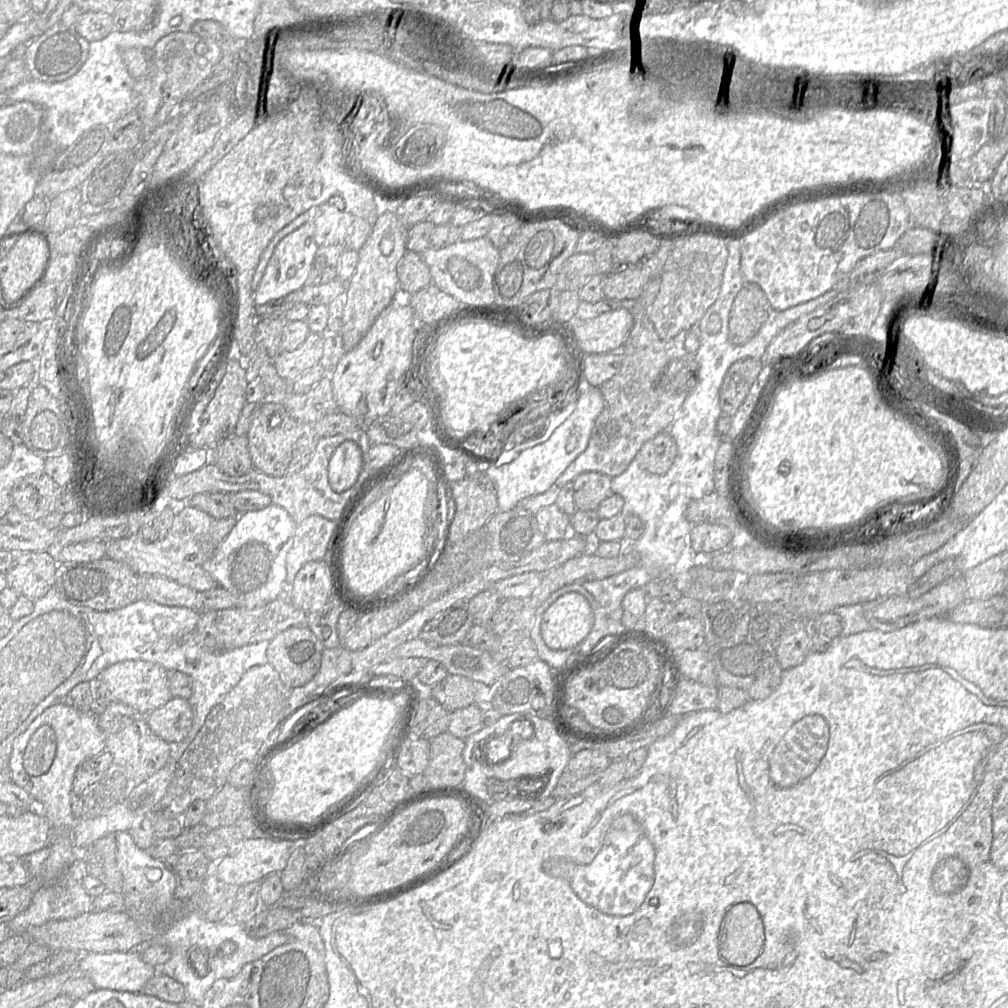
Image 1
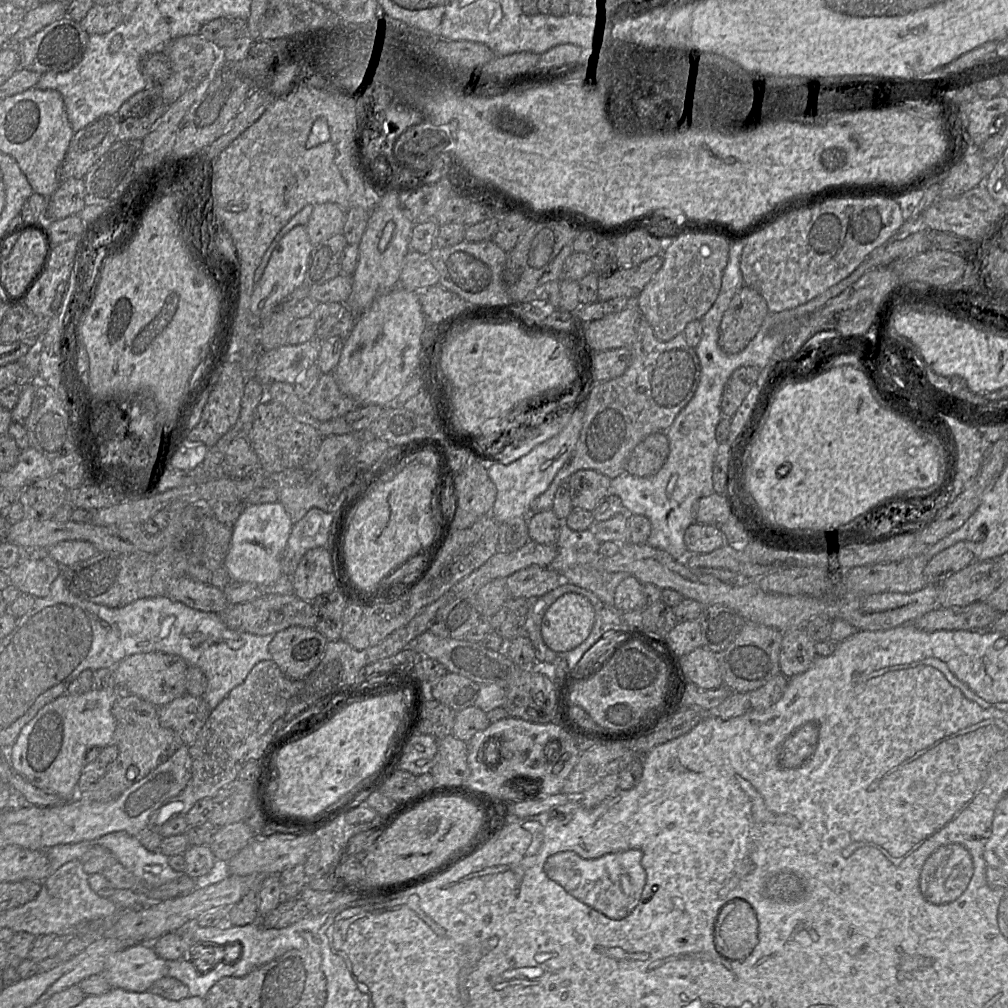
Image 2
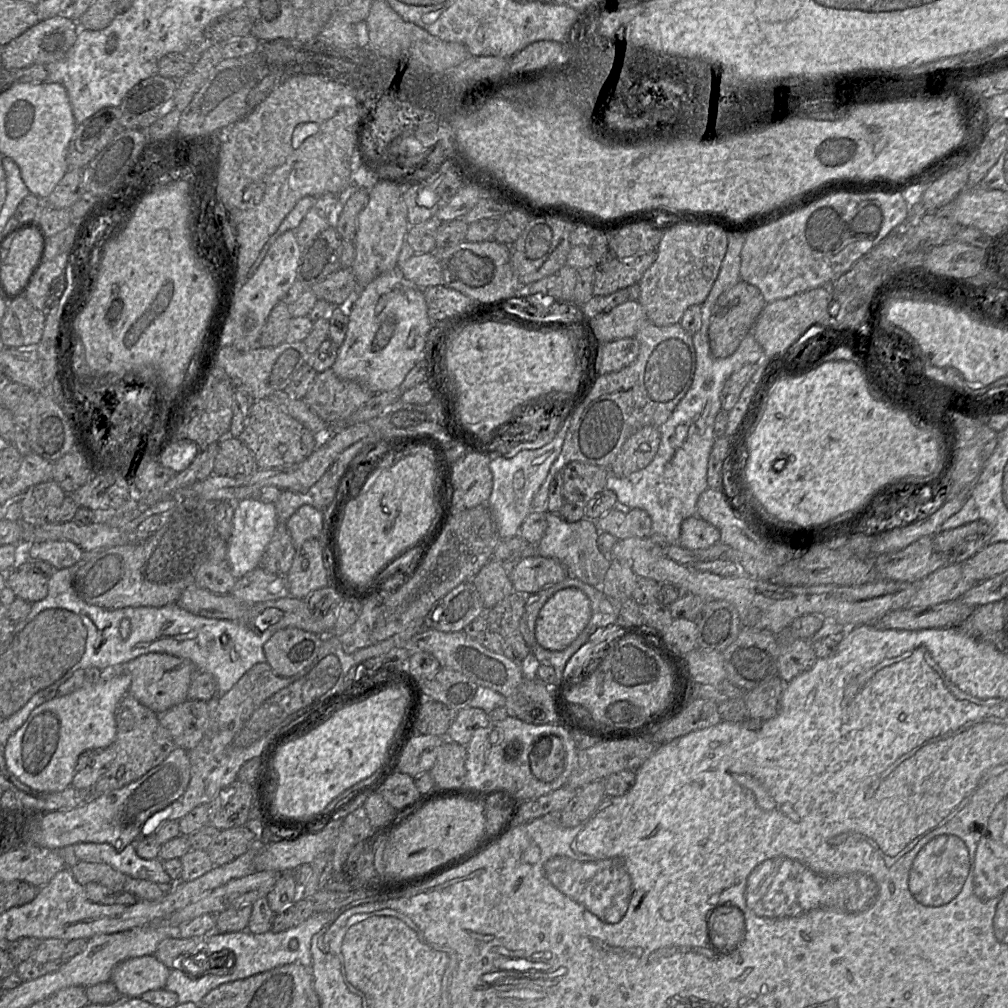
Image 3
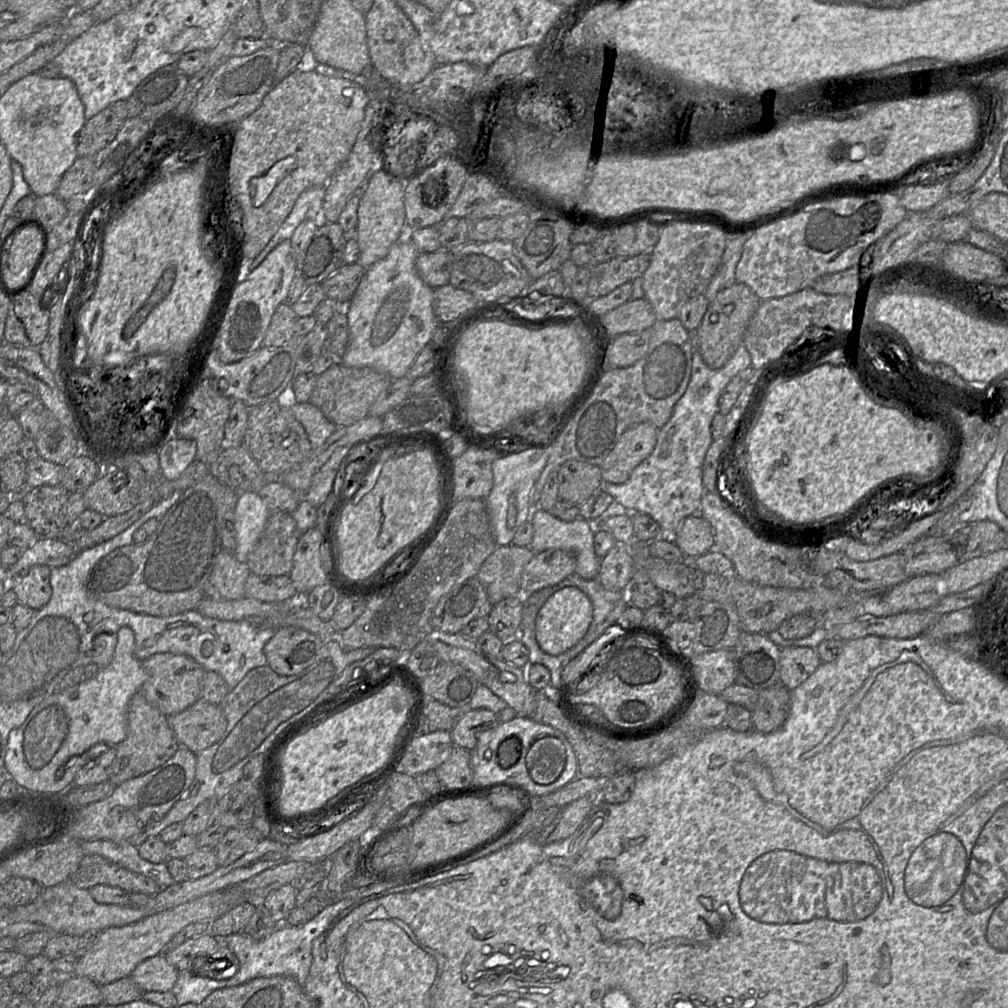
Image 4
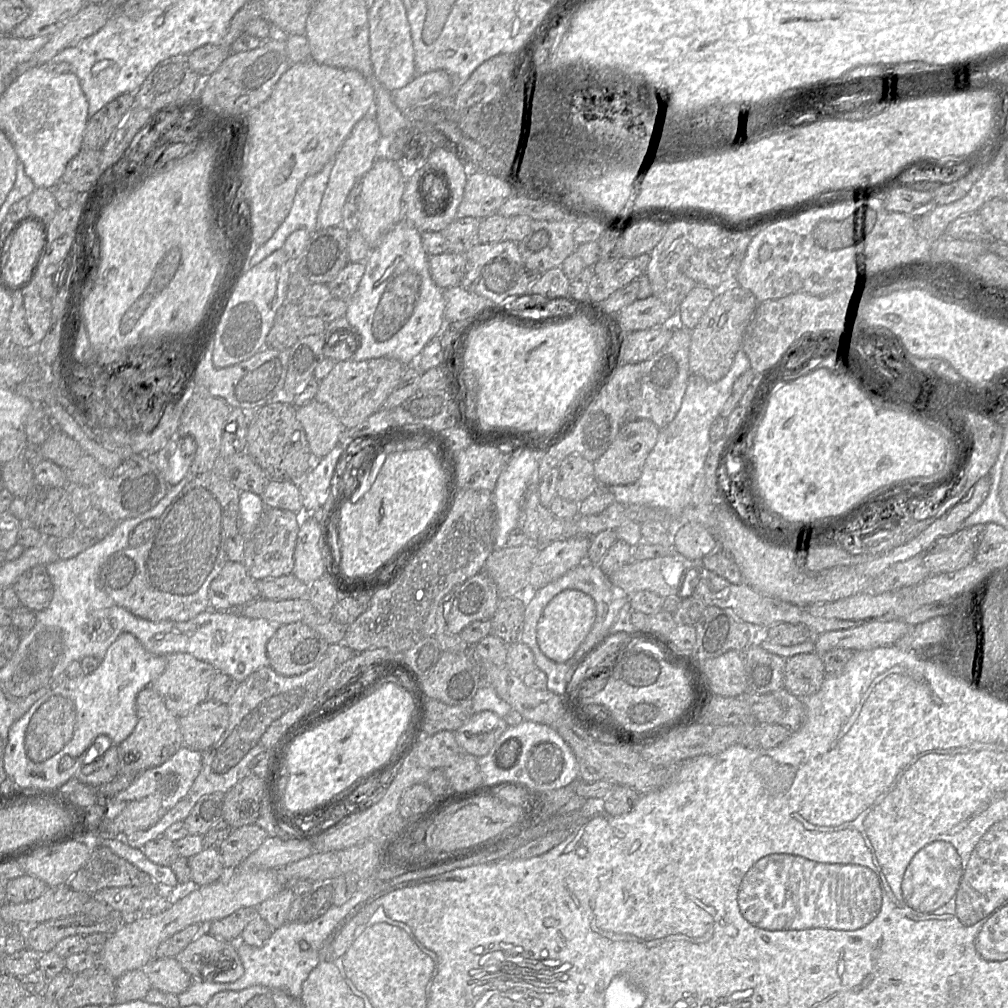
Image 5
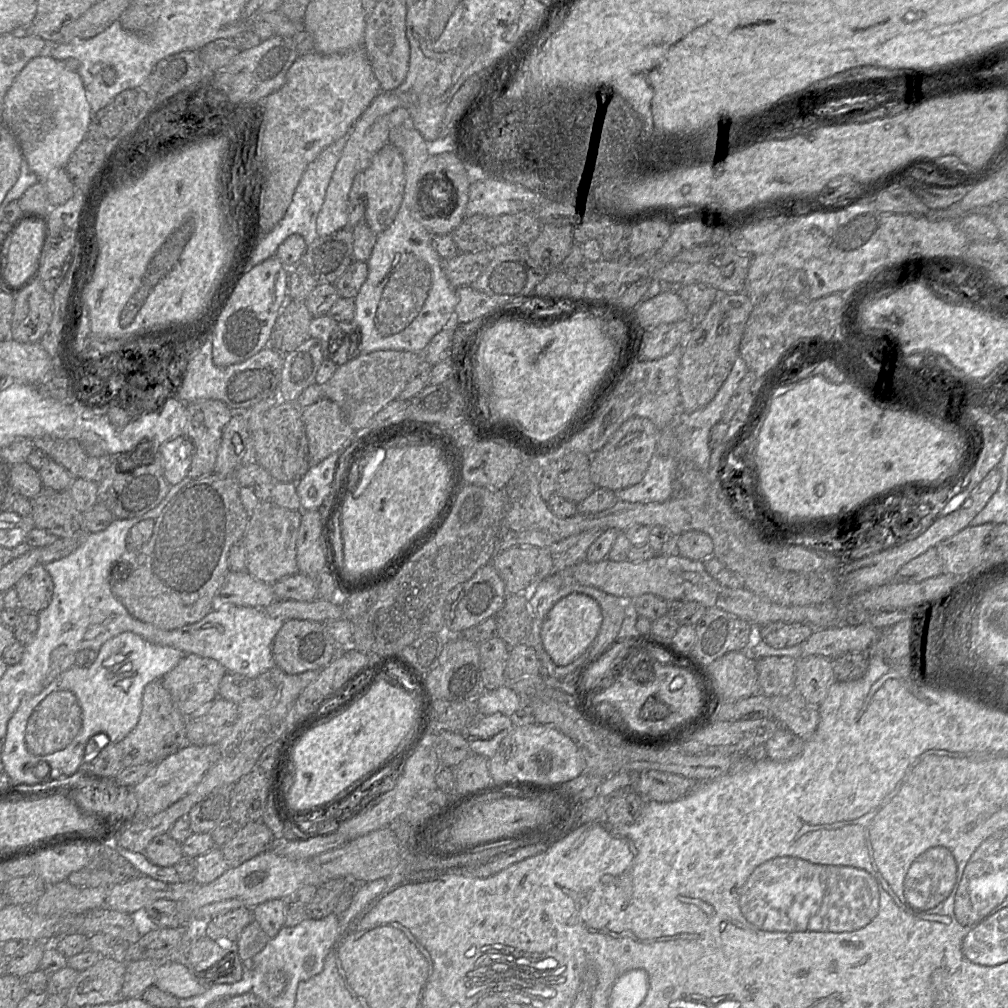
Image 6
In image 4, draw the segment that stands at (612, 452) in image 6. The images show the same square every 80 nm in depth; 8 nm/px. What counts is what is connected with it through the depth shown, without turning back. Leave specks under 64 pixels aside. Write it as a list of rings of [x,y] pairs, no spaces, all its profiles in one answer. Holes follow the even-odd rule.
[[[640,423],[625,430],[601,463],[602,482],[625,483],[632,471],[652,453],[657,438],[658,428],[650,423]]]

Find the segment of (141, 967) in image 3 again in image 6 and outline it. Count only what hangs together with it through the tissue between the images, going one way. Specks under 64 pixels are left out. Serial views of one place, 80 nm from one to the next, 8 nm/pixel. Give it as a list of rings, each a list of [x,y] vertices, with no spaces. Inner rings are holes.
[[[166,962],[156,970],[155,985],[178,999],[200,995],[208,988],[198,980],[184,962]]]

